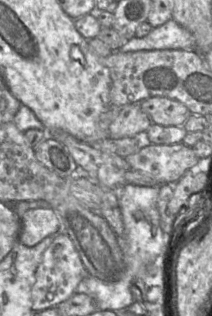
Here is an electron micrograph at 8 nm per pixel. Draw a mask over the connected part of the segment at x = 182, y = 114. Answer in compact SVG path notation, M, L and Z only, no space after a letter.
M167 97L148 98L140 102L140 107L153 124L162 126L183 126L191 115L184 104Z

